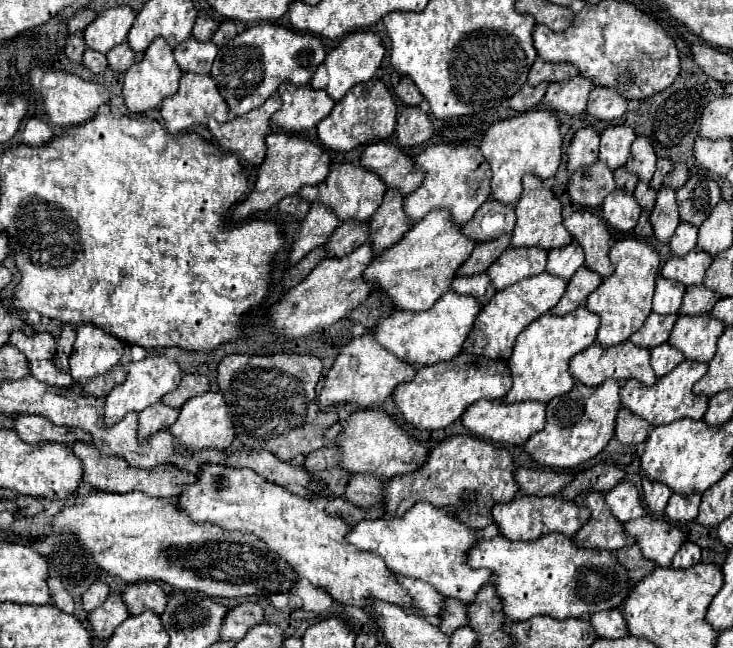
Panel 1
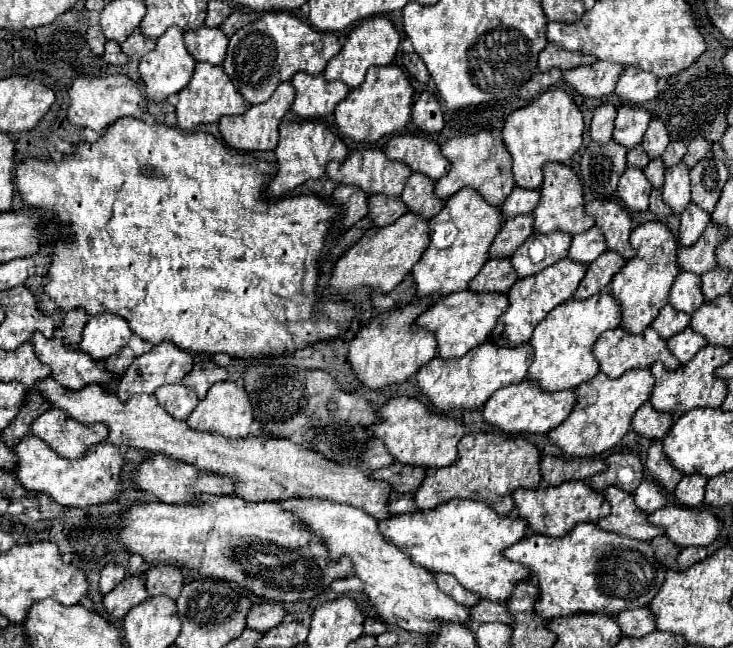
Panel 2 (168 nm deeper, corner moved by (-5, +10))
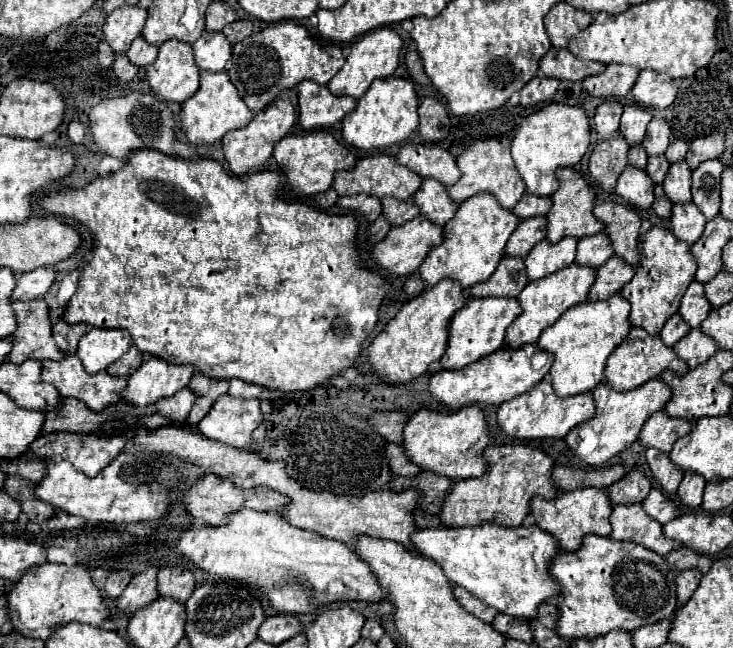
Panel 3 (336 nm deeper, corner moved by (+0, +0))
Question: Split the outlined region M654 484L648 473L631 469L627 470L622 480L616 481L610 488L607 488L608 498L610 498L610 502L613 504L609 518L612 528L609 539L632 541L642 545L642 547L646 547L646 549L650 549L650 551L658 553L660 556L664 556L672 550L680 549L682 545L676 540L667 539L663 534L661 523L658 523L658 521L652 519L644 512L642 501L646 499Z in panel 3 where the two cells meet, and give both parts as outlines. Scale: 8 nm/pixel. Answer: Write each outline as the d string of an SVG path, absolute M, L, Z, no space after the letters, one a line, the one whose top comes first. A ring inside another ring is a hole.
M637 469L627 470L622 480L607 488L608 498L613 505L630 505L638 502L642 504L654 484L648 473Z
M640 502L613 505L609 522L612 528L609 539L632 541L660 556L682 547L680 542L665 537L661 523L649 517Z

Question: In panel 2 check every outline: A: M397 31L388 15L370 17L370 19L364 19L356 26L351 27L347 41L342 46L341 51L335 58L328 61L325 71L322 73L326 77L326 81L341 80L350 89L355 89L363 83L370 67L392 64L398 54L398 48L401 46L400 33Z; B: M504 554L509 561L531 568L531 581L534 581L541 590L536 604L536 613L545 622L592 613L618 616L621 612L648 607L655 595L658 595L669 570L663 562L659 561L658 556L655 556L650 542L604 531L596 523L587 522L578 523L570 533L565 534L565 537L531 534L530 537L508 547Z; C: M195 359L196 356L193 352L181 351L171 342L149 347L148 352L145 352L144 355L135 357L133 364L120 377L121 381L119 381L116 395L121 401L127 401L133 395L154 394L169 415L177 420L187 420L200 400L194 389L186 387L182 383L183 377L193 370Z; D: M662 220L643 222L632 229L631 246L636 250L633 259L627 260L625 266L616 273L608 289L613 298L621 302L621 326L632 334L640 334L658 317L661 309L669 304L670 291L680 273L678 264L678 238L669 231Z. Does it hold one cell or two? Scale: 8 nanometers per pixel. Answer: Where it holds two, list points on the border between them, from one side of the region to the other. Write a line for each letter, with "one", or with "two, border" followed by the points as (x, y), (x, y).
A: one
B: one
C: two, border (181, 382), (165, 383), (159, 386), (154, 393)
D: one

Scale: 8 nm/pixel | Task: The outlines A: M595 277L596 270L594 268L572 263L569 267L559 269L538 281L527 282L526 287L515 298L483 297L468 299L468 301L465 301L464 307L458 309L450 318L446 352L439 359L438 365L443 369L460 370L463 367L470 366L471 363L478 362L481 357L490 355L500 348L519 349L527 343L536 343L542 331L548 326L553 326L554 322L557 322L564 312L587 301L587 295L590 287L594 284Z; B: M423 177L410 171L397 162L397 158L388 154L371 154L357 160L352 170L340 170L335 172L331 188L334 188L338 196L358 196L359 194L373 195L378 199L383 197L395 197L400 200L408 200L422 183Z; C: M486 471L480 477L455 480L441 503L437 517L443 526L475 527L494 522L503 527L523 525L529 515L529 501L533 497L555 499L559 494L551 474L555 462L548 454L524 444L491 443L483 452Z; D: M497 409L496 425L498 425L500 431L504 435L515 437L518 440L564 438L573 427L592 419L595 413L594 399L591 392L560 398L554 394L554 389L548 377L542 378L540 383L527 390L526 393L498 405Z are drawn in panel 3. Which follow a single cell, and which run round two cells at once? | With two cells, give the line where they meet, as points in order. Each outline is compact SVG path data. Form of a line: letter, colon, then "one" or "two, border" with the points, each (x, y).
A: two, border (515, 297), (520, 307), (520, 312), (506, 328), (502, 347)
B: one
C: one
D: one

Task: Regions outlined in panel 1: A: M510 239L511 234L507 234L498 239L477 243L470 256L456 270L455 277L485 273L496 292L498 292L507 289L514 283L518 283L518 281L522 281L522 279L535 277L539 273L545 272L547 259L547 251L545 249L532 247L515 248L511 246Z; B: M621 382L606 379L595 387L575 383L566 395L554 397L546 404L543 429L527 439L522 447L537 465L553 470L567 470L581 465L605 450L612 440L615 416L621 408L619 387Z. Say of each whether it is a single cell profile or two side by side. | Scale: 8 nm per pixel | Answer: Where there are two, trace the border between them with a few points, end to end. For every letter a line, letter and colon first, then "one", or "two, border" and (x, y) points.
A: two, border (510, 246), (485, 269), (485, 272)
B: one

